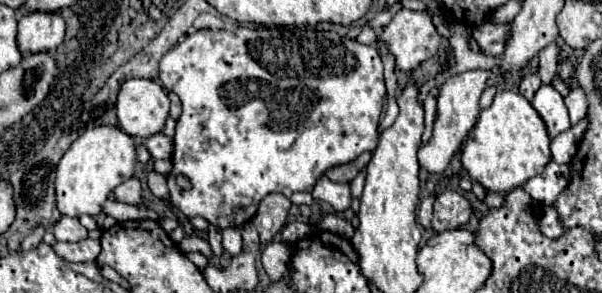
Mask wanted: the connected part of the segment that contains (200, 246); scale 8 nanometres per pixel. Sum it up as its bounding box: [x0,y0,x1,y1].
[179,237,213,259]

